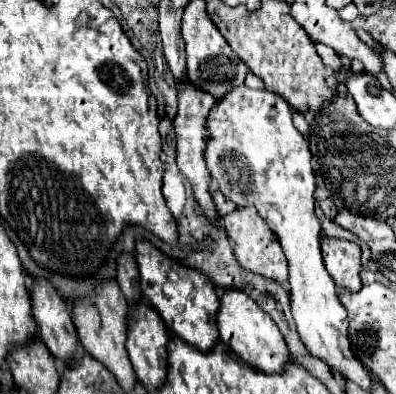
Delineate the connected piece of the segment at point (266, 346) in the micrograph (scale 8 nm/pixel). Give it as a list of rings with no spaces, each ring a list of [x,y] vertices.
[[[228,288],[220,300],[220,310],[218,310],[216,322],[218,322],[218,330],[220,330],[220,340],[226,346],[230,346],[246,364],[250,364],[266,374],[280,374],[284,370],[284,366],[288,362],[292,362],[288,346],[286,346],[278,326],[262,308],[258,308],[258,304],[248,294],[238,292],[236,288],[234,290]]]

